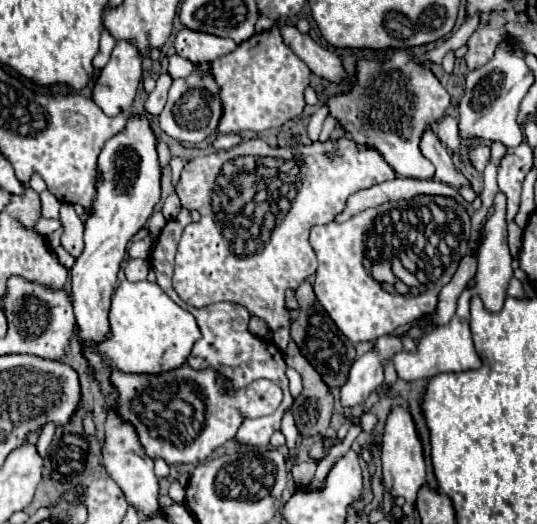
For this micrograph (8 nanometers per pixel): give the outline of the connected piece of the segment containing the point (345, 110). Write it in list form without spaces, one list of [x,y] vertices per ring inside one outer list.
[[[390,50],[386,60],[380,64],[376,60],[360,60],[358,62],[358,82],[356,86],[344,94],[328,100],[330,114],[344,126],[346,132],[352,134],[352,138],[358,144],[368,144],[380,150],[382,158],[394,168],[398,176],[408,176],[408,178],[432,178],[434,176],[434,166],[430,160],[426,160],[418,148],[422,132],[432,124],[438,122],[446,108],[450,104],[450,96],[444,90],[444,86],[436,80],[436,76],[430,72],[428,66],[422,66],[412,60],[408,50]]]

